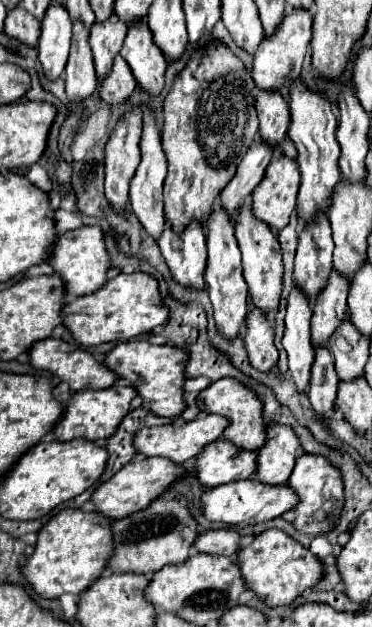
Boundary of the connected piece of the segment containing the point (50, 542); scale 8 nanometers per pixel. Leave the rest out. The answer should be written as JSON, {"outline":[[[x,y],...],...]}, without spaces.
{"outline":[[[63,509],[39,531],[35,553],[27,557],[23,573],[41,597],[55,599],[63,593],[83,593],[103,575],[113,549],[113,531],[107,517],[95,511]]]}

